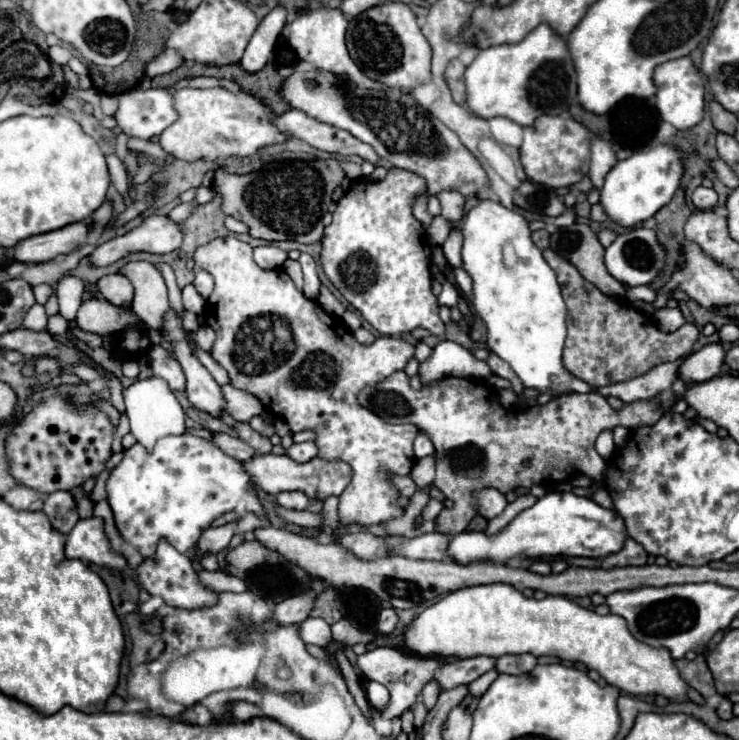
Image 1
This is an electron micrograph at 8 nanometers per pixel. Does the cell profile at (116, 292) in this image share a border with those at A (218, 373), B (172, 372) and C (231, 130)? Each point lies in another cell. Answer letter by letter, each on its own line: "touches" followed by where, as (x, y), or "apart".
A: apart
B: apart
C: apart

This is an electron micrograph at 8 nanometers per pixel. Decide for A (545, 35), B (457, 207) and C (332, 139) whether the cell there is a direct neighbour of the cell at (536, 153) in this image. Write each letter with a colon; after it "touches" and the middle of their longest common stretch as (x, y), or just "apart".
A: touches (540, 116)
B: apart
C: apart

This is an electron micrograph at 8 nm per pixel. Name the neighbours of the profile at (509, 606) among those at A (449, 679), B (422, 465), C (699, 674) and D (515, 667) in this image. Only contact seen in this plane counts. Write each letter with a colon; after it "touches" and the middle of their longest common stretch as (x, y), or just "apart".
A: touches (470, 656)
B: apart
C: touches (680, 674)
D: touches (518, 654)

